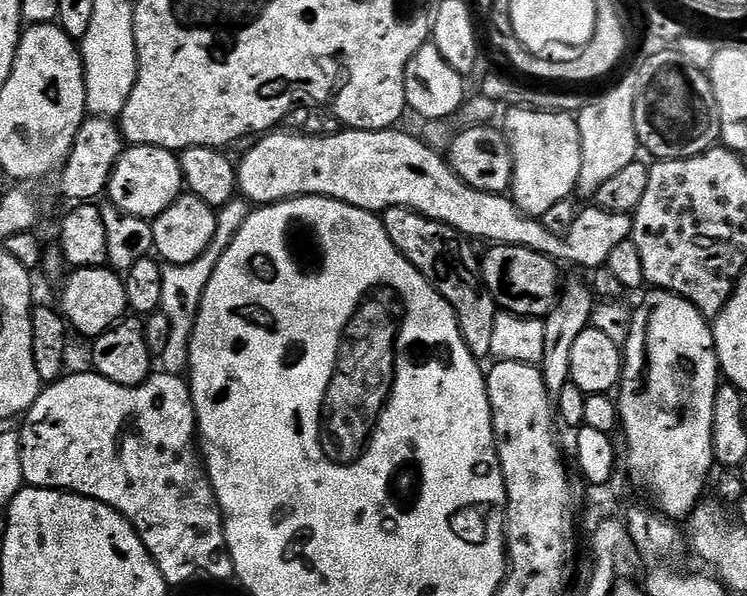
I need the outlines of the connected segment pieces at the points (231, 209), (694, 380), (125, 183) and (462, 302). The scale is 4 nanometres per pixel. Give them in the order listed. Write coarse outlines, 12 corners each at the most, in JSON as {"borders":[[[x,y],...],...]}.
{"borders":[[[234,198],[216,214],[210,246],[194,262],[164,264],[170,320],[163,371],[188,368],[192,331],[214,266],[254,211]],[[652,290],[616,401],[629,483],[689,517],[716,464],[709,317]],[[133,144],[107,199],[125,216],[157,220],[186,185],[179,155]],[[388,208],[390,242],[450,302],[470,354],[492,356],[498,309],[450,226]]]}

